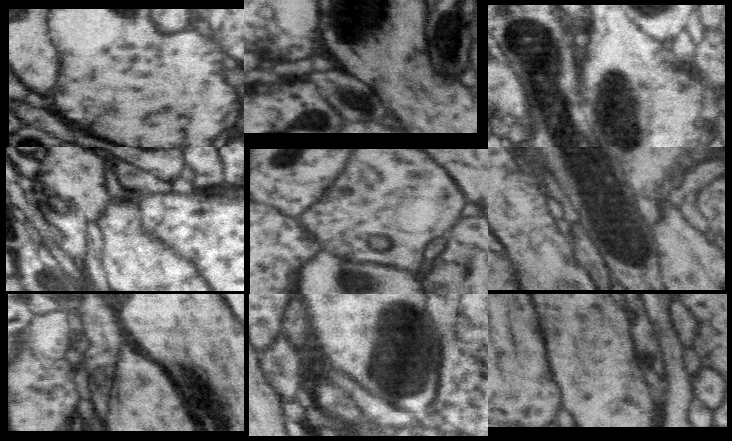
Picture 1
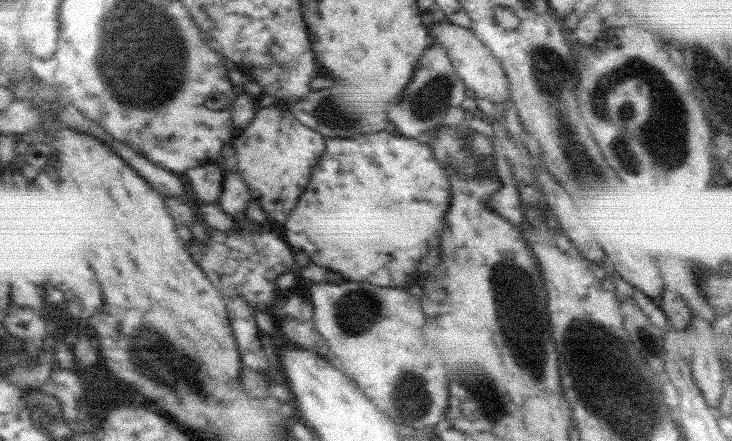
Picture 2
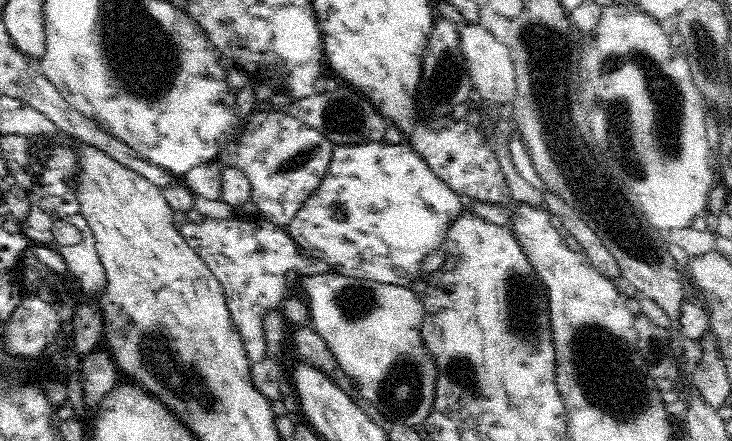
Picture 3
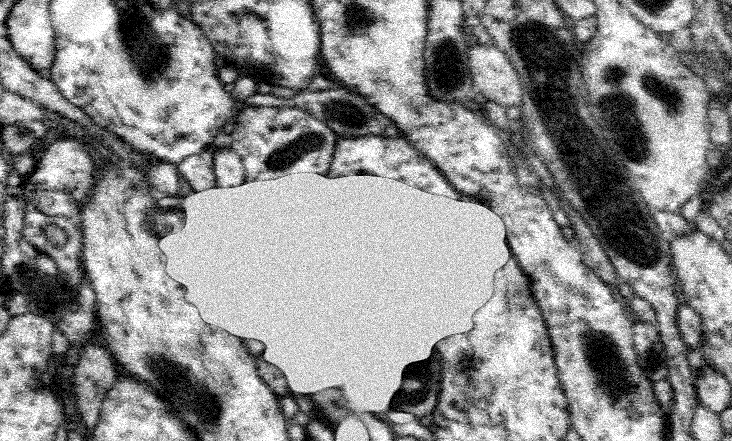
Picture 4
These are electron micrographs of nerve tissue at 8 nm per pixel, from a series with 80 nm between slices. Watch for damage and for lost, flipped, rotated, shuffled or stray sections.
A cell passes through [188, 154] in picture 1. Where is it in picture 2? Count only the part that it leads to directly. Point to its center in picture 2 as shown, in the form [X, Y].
[207, 180]

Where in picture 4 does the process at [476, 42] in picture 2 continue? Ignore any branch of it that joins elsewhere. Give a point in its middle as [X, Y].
[493, 74]

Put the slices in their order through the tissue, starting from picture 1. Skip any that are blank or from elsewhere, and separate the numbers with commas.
1, 4, 3, 2

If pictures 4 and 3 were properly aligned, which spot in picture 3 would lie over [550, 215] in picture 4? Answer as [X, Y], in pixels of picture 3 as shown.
[555, 224]

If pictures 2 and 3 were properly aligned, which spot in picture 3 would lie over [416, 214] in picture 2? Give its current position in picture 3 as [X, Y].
[418, 220]

